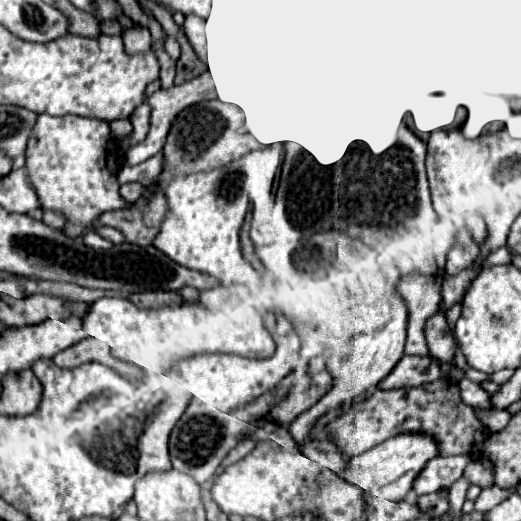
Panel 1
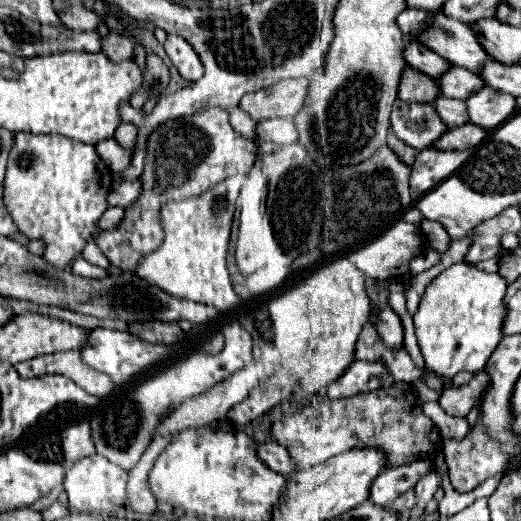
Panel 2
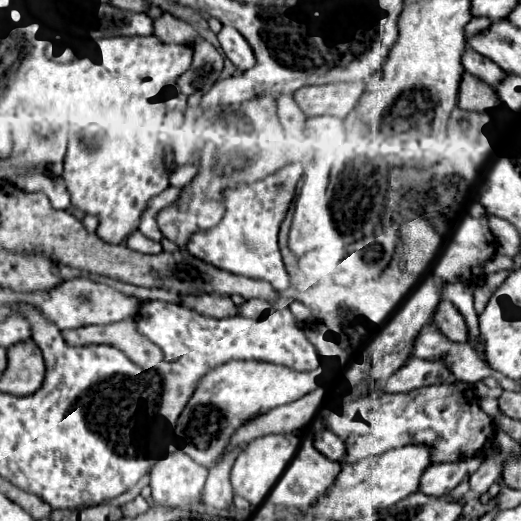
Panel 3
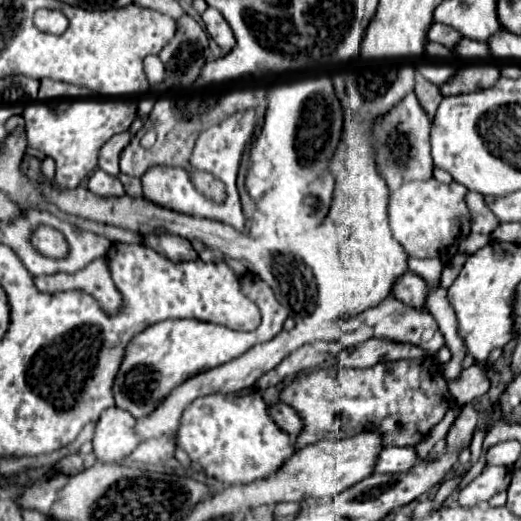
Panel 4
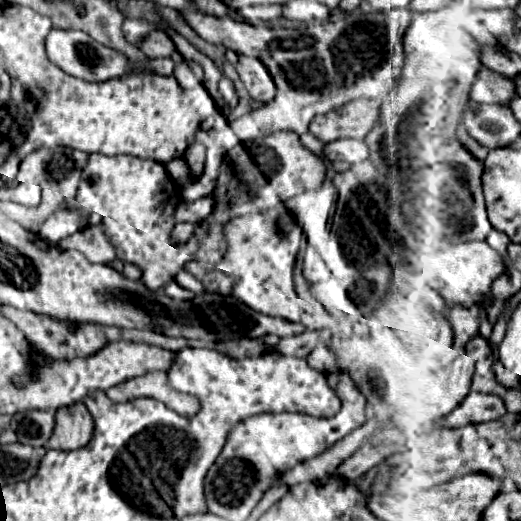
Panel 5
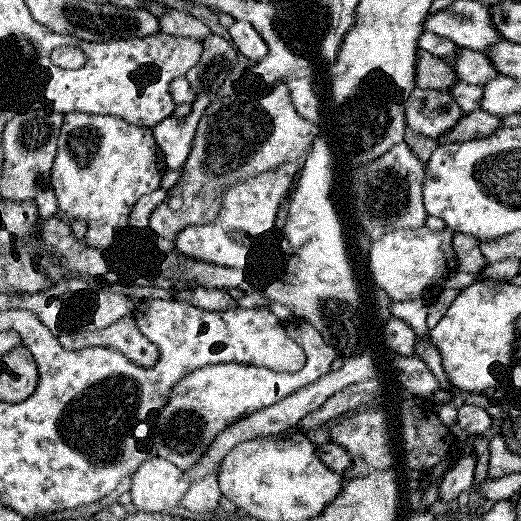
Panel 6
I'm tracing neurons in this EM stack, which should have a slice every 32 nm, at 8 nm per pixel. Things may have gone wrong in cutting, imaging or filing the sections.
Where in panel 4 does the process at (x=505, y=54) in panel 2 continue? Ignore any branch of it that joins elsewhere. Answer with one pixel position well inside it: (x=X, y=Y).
(x=520, y=11)

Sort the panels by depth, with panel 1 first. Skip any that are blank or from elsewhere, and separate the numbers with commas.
1, 5, 2, 3, 6, 4

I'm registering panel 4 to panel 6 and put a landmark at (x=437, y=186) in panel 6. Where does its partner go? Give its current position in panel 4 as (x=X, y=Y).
(x=446, y=140)

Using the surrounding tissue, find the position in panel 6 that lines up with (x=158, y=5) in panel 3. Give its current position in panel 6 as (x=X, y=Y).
(x=166, y=4)

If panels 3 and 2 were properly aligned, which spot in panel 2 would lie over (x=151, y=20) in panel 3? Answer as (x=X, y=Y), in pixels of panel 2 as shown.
(x=98, y=34)

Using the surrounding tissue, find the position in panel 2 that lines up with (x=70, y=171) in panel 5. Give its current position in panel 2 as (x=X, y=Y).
(x=0, y=150)

